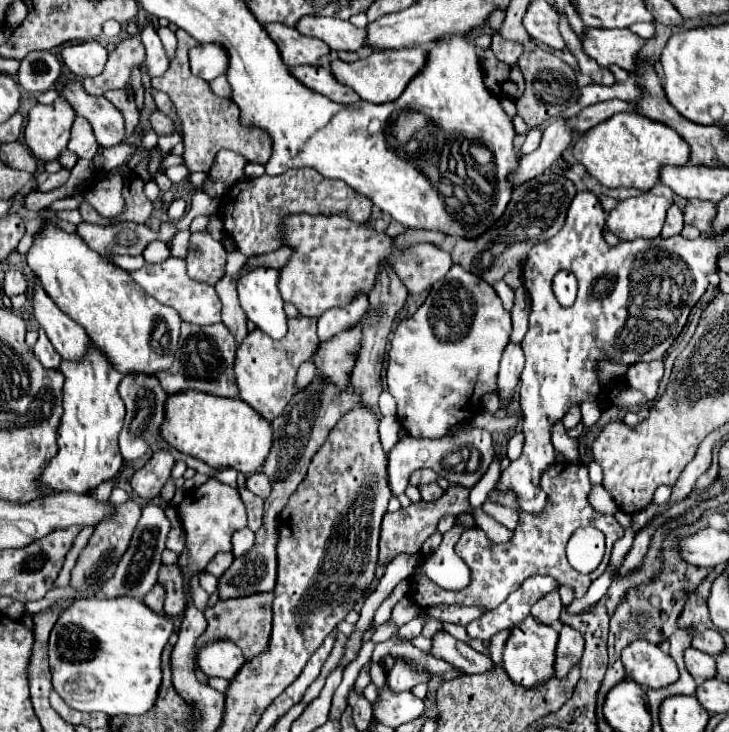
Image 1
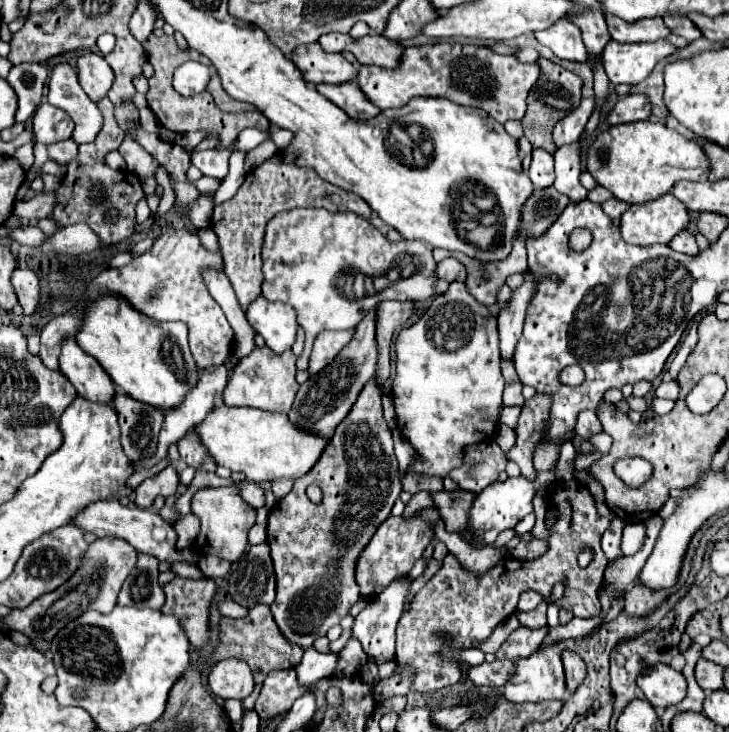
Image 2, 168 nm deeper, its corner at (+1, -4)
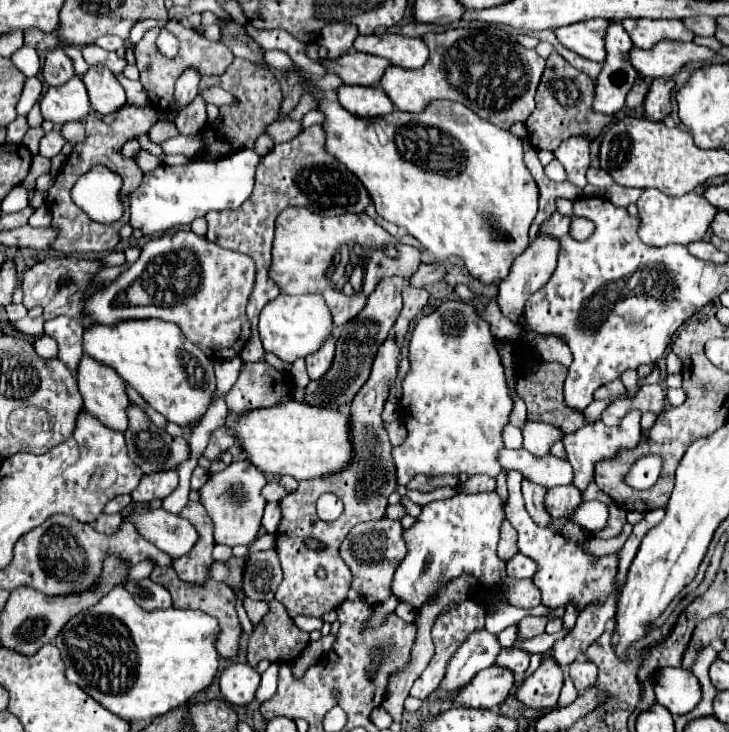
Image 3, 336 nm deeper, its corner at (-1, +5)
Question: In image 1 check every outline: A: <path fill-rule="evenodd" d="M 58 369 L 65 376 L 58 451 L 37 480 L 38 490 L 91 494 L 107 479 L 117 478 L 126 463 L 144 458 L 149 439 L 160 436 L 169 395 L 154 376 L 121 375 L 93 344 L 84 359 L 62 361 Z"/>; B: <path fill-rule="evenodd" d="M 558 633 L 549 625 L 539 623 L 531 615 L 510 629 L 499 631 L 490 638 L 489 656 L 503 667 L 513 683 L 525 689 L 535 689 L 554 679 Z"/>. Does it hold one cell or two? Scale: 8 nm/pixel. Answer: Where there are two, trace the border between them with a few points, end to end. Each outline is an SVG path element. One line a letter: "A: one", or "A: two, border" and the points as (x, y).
A: two, border (123, 376), (117, 392), (125, 413), (117, 435), (117, 445), (125, 463)
B: two, border (510, 629), (509, 636), (502, 650), (502, 665)

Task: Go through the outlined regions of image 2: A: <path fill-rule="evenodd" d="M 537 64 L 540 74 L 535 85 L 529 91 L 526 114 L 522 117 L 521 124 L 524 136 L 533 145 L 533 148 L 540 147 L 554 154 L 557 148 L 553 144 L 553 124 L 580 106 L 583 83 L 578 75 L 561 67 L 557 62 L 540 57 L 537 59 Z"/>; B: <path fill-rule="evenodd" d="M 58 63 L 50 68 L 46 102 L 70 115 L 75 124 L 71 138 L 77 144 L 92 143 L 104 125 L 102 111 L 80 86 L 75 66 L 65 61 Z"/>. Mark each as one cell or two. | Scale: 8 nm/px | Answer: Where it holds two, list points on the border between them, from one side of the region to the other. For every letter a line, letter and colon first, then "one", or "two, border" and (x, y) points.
A: one
B: one

